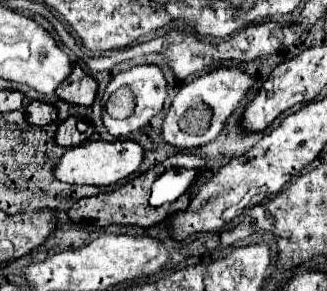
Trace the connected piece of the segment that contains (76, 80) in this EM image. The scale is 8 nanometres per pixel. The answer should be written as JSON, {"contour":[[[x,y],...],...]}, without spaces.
{"contour":[[[74,64],[70,76],[56,88],[56,96],[74,106],[92,106],[96,98],[96,90],[98,90],[96,80],[86,76],[82,68]]]}

